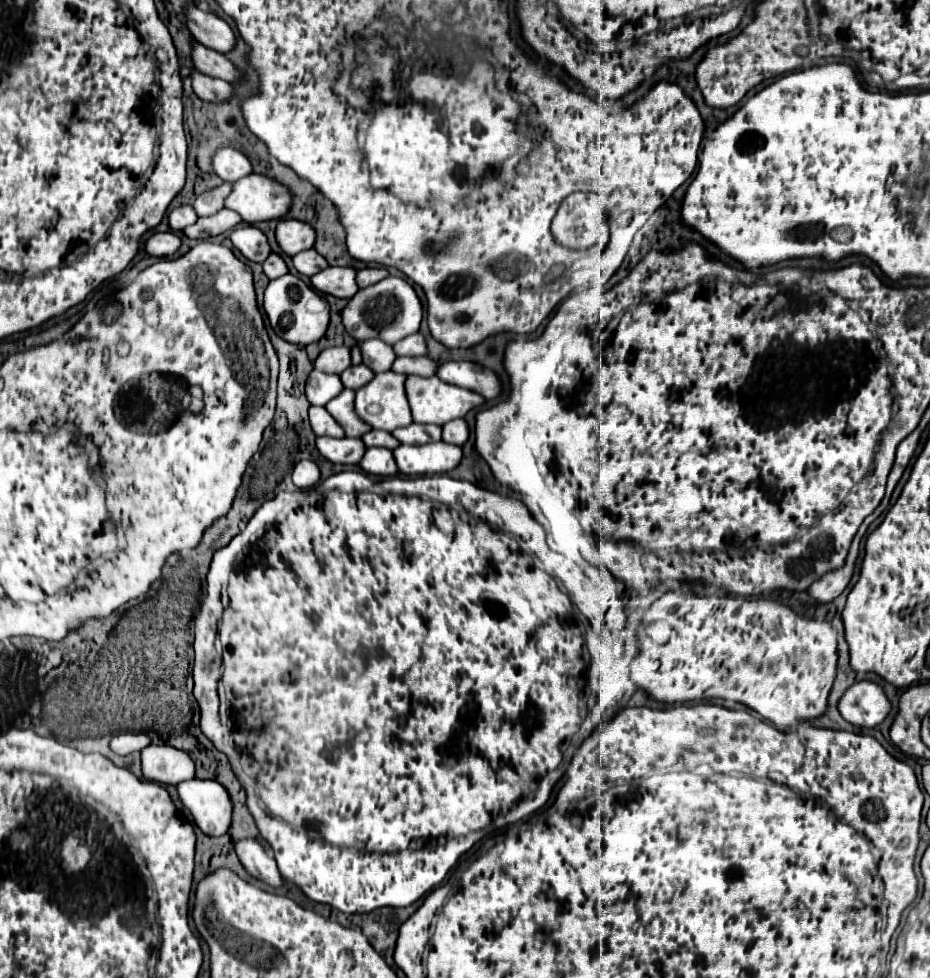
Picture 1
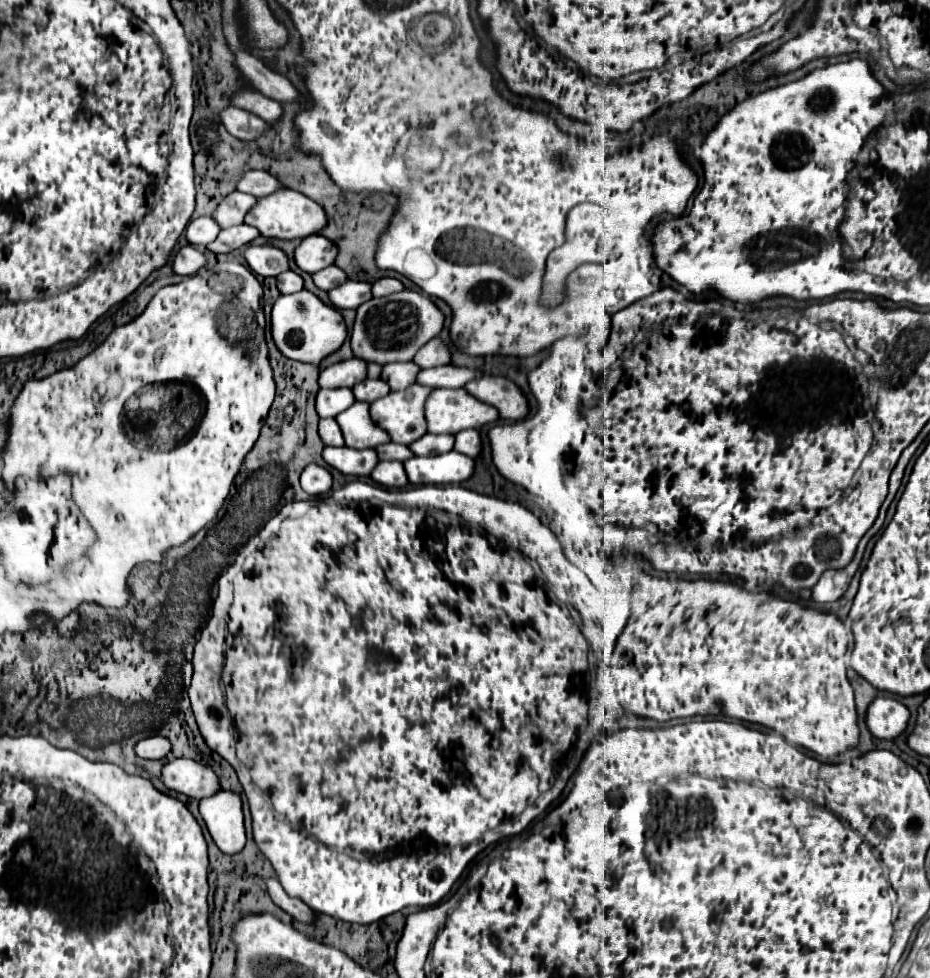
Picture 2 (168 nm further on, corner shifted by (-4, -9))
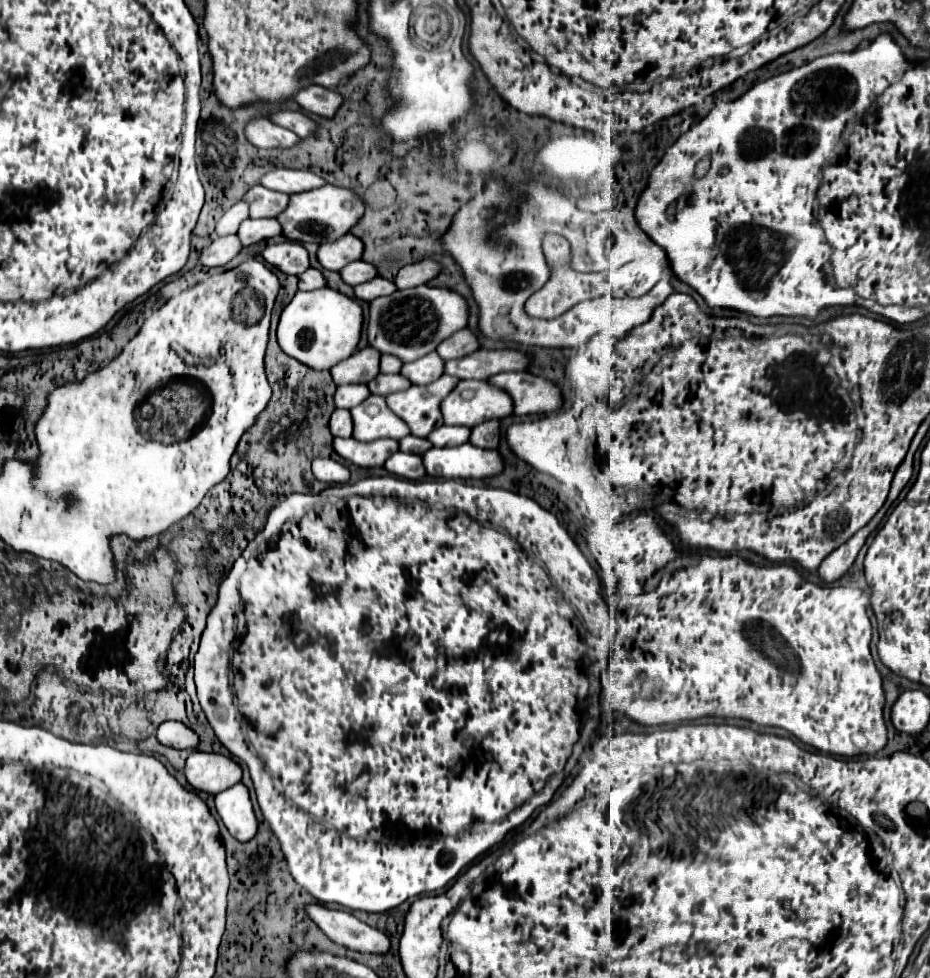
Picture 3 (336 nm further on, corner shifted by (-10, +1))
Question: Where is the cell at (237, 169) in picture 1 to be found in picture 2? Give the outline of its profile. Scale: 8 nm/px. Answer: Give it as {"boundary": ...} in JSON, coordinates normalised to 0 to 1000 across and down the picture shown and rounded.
{"boundary":[[[271,174],[271,176],[265,176],[258,186],[256,186],[256,194],[258,196],[265,196],[265,198],[271,198],[271,200],[288,200],[288,196],[297,196],[297,194],[303,194],[305,188],[299,186],[292,178],[288,176],[282,176],[282,174]]]}

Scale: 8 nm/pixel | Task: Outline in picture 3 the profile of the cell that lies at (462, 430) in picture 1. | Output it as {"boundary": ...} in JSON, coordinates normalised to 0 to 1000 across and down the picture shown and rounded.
{"boundary":[[[525,429],[508,438],[505,444],[505,454],[514,458],[533,458],[535,456],[535,429]]]}

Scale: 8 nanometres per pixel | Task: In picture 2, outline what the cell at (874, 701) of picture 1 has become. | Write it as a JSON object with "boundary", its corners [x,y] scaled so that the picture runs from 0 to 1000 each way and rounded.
{"boundary":[[[942,714],[933,722],[931,730],[931,740],[938,753],[951,757],[966,755],[974,746],[976,736],[978,736],[978,726],[961,714]]]}

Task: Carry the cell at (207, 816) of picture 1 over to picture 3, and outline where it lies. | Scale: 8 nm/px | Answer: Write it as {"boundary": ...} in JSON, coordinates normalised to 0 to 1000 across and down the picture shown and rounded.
{"boundary":[[[260,800],[234,810],[230,814],[230,822],[241,845],[254,859],[267,861],[273,857],[277,840],[271,828],[267,806]]]}

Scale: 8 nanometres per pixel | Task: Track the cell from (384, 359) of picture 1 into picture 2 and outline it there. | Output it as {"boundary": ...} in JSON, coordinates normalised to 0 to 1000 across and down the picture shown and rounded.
{"boundary":[[[424,370],[424,372],[413,374],[411,389],[415,389],[422,399],[434,399],[434,397],[447,393],[449,380],[452,378],[445,370]]]}

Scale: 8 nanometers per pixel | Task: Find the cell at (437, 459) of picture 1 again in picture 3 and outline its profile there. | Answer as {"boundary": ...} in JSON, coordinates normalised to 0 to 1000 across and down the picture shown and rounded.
{"boundary":[[[503,452],[486,458],[462,458],[454,472],[458,485],[467,489],[525,489],[540,481],[540,468],[533,460],[518,460]]]}

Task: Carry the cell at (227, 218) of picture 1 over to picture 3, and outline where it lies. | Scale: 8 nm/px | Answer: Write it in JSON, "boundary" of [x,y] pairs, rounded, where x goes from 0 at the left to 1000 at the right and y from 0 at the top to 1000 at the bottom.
{"boundary":[[[267,223],[258,229],[258,233],[254,237],[260,252],[269,252],[269,249],[275,249],[280,245],[286,245],[286,243],[292,243],[299,239],[303,239],[303,235],[295,223],[288,223],[288,225],[269,225]]]}

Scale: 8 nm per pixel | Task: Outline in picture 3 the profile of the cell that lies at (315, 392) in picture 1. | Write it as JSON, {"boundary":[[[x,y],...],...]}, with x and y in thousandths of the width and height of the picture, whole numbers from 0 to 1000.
{"boundary":[[[370,393],[361,397],[359,413],[361,417],[381,417],[396,405],[398,405],[398,399],[394,393]]]}

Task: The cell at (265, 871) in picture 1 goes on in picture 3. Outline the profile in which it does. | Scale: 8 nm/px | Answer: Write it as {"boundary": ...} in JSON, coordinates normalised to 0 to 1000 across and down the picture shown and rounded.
{"boundary":[[[329,924],[327,930],[353,959],[376,971],[413,975],[419,969],[419,961],[415,955],[387,943],[376,933],[355,930],[346,924]]]}

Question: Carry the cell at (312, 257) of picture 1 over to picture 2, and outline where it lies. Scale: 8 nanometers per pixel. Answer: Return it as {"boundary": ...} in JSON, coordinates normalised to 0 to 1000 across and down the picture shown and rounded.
{"boundary":[[[353,272],[346,278],[340,278],[335,284],[338,284],[338,290],[344,297],[351,297],[351,299],[361,294],[361,292],[366,292],[366,290],[370,290],[374,286],[372,278],[368,278],[363,272]]]}

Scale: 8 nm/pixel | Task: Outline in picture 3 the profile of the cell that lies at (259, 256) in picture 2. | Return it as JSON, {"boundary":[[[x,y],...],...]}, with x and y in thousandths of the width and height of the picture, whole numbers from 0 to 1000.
{"boundary":[[[305,247],[305,249],[292,249],[282,256],[282,262],[288,270],[297,272],[305,280],[323,280],[327,278],[331,270],[331,258],[320,247]]]}

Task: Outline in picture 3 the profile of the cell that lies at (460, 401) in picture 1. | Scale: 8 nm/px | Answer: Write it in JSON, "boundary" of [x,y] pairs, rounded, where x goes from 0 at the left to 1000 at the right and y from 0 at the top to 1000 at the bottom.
{"boundary":[[[495,389],[475,409],[473,419],[477,434],[508,438],[529,427],[548,425],[551,407],[520,389]]]}

